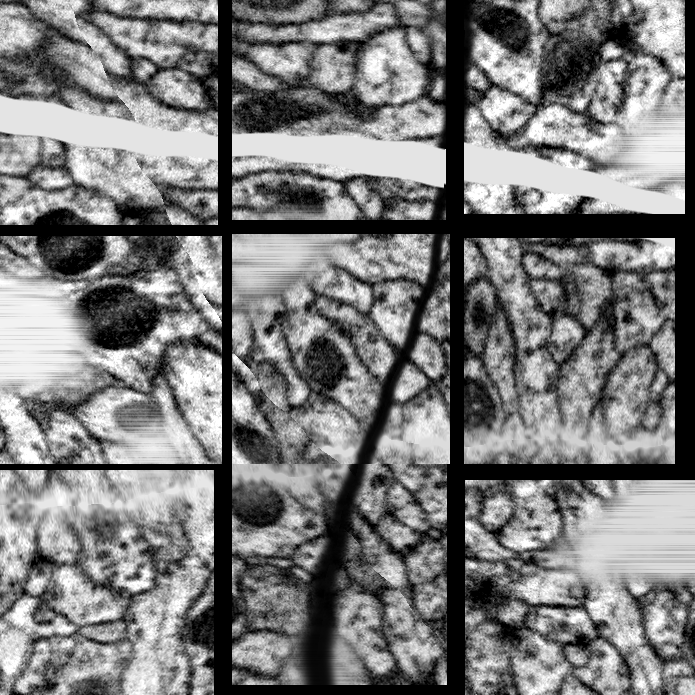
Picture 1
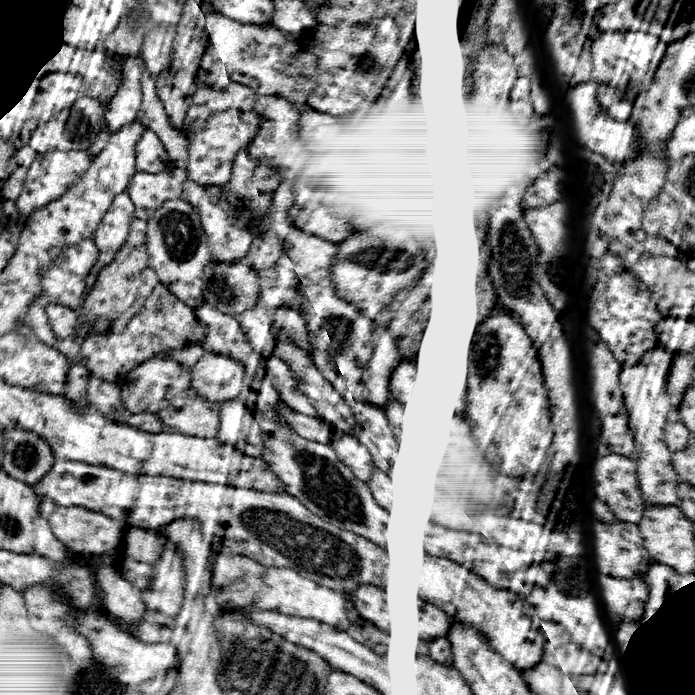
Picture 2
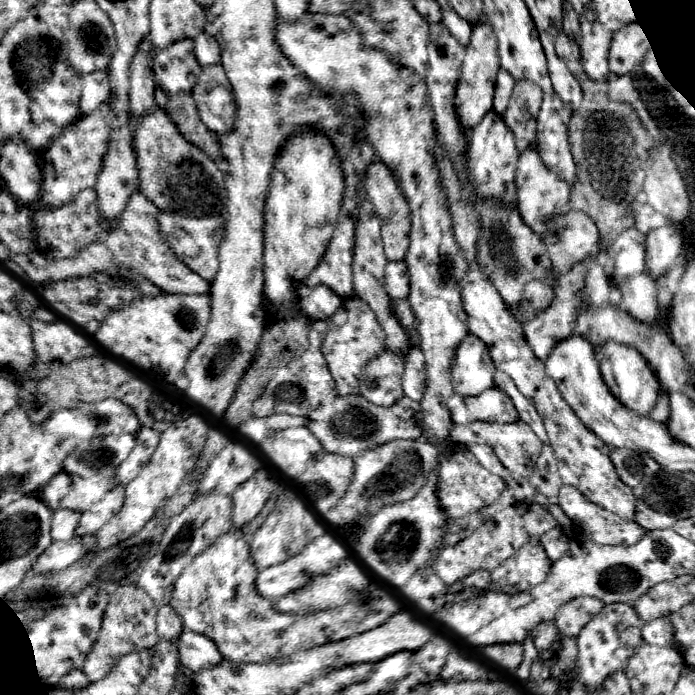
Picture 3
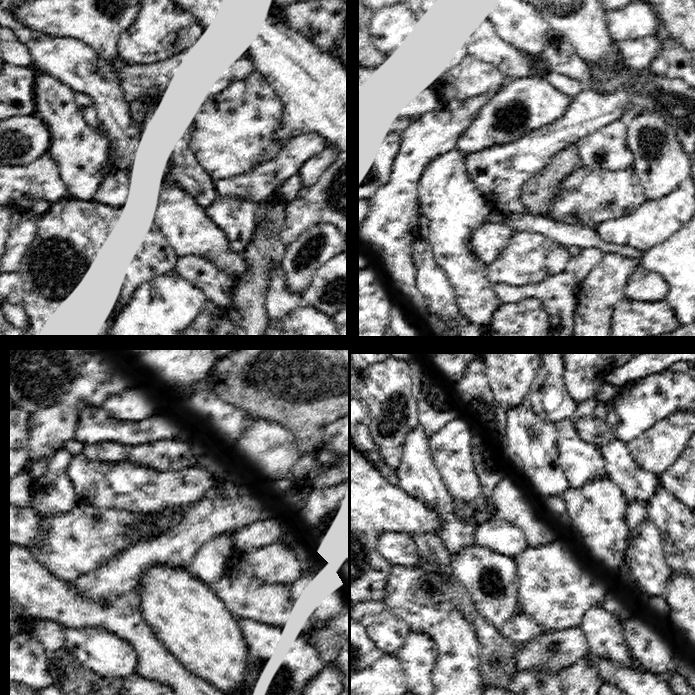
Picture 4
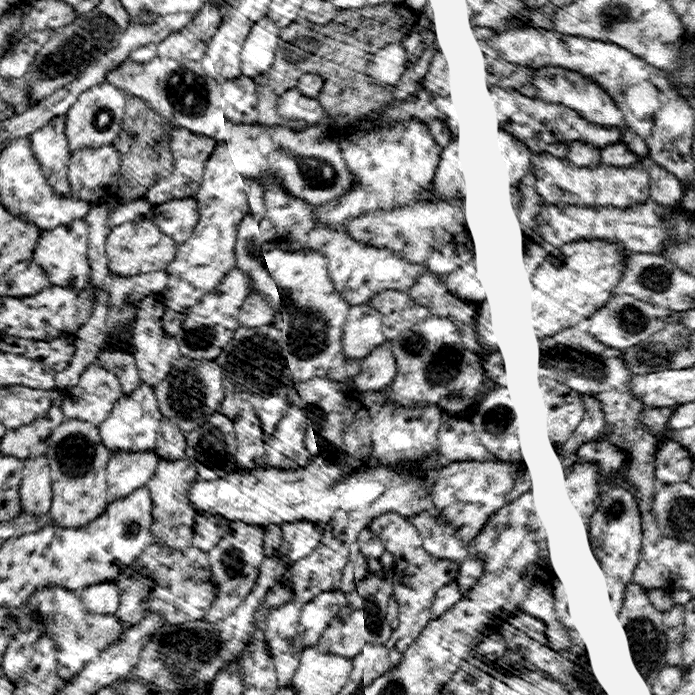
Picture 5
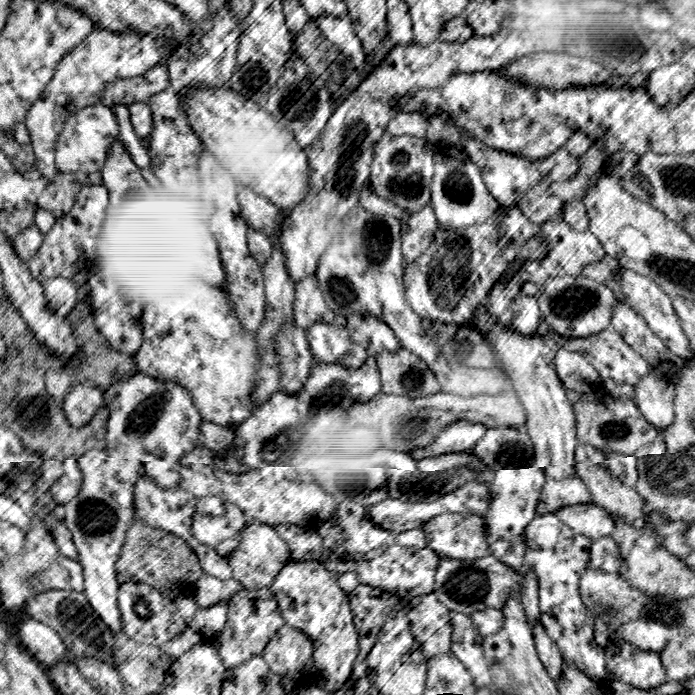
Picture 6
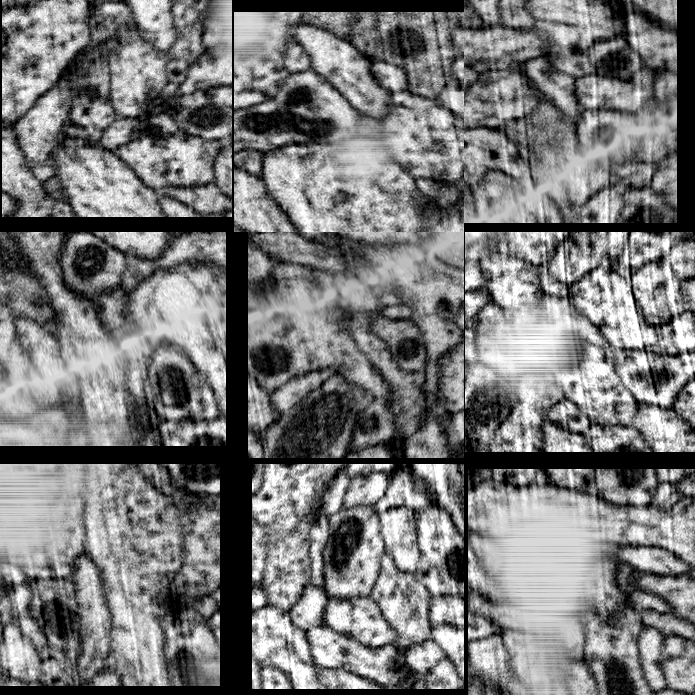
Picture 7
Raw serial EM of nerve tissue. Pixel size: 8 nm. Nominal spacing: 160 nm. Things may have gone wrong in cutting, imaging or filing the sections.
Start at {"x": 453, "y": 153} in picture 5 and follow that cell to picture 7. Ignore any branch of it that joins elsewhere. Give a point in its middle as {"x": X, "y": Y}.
{"x": 242, "y": 201}

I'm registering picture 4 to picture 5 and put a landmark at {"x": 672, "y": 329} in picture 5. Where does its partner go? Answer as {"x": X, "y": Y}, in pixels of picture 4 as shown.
{"x": 69, "y": 650}

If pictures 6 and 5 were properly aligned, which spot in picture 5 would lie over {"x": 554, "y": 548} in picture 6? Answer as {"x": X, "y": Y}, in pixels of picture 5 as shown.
{"x": 110, "y": 543}

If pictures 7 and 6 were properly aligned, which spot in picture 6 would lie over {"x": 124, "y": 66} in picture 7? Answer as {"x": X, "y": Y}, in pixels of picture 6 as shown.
{"x": 67, "y": 129}

